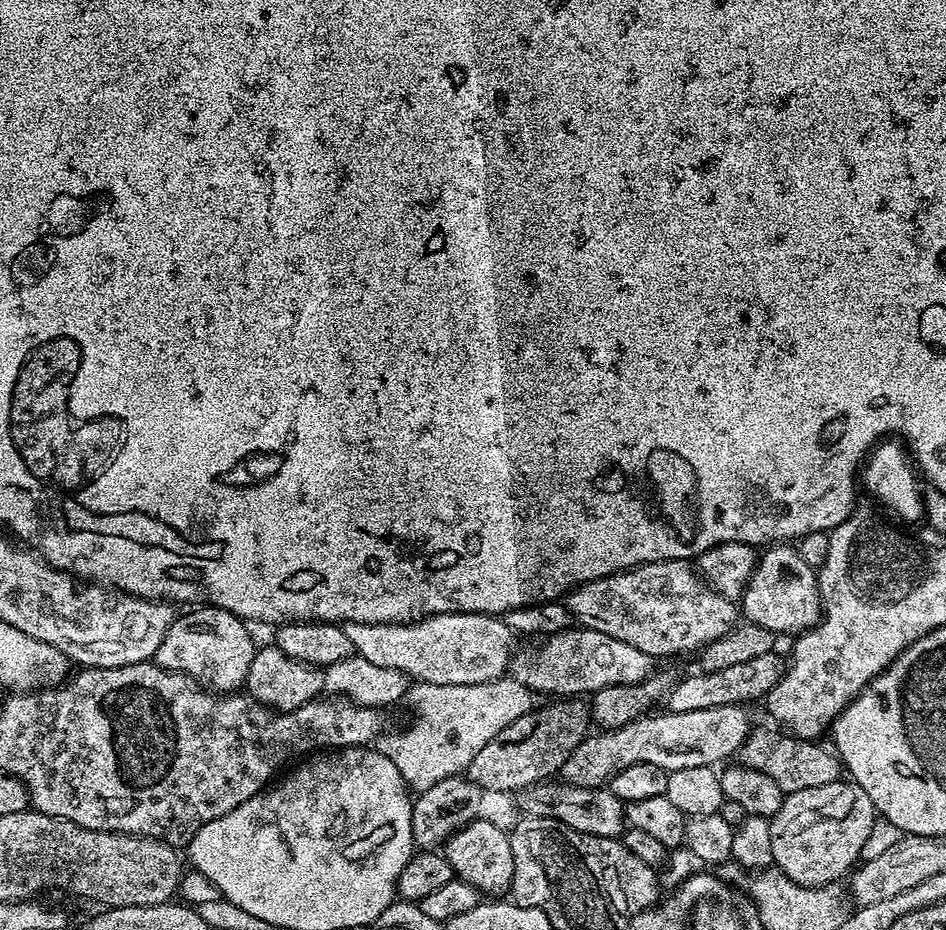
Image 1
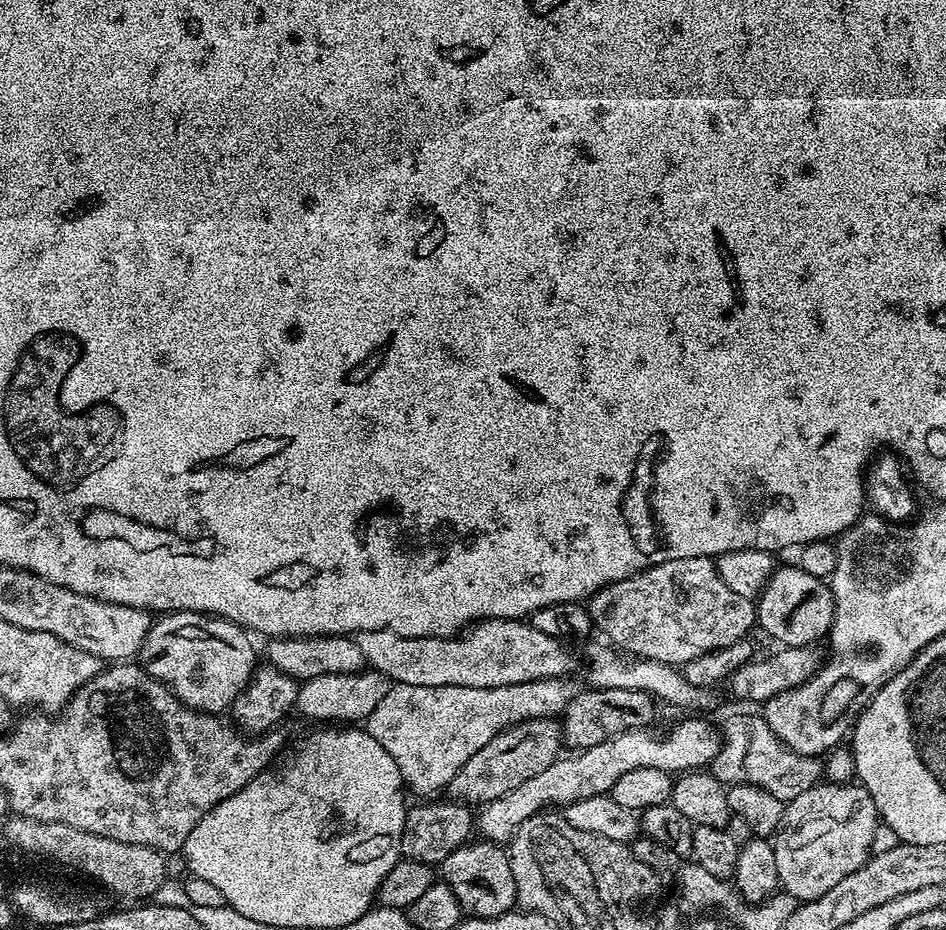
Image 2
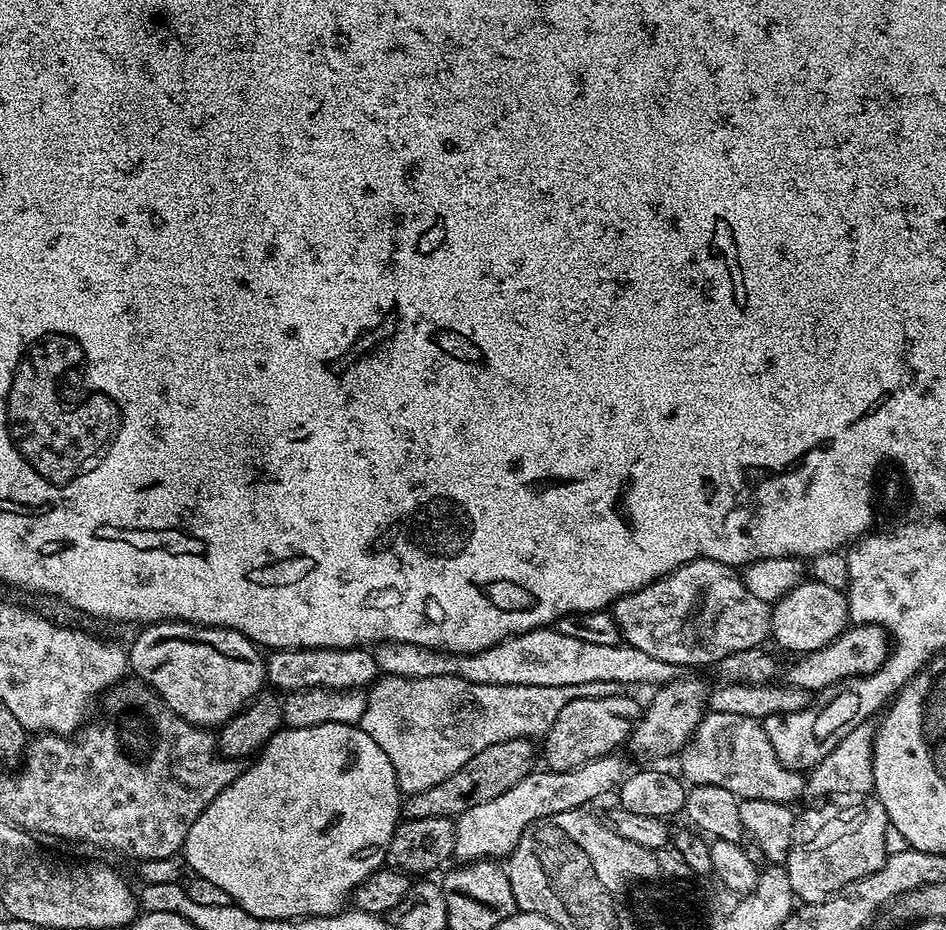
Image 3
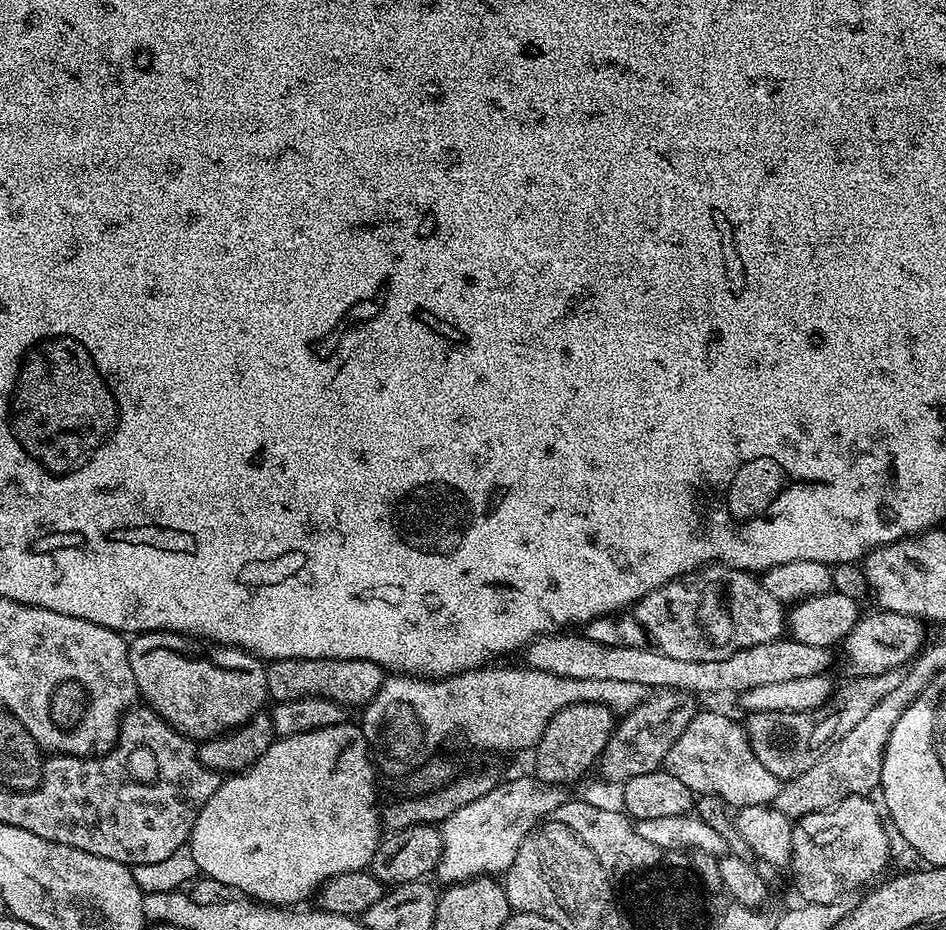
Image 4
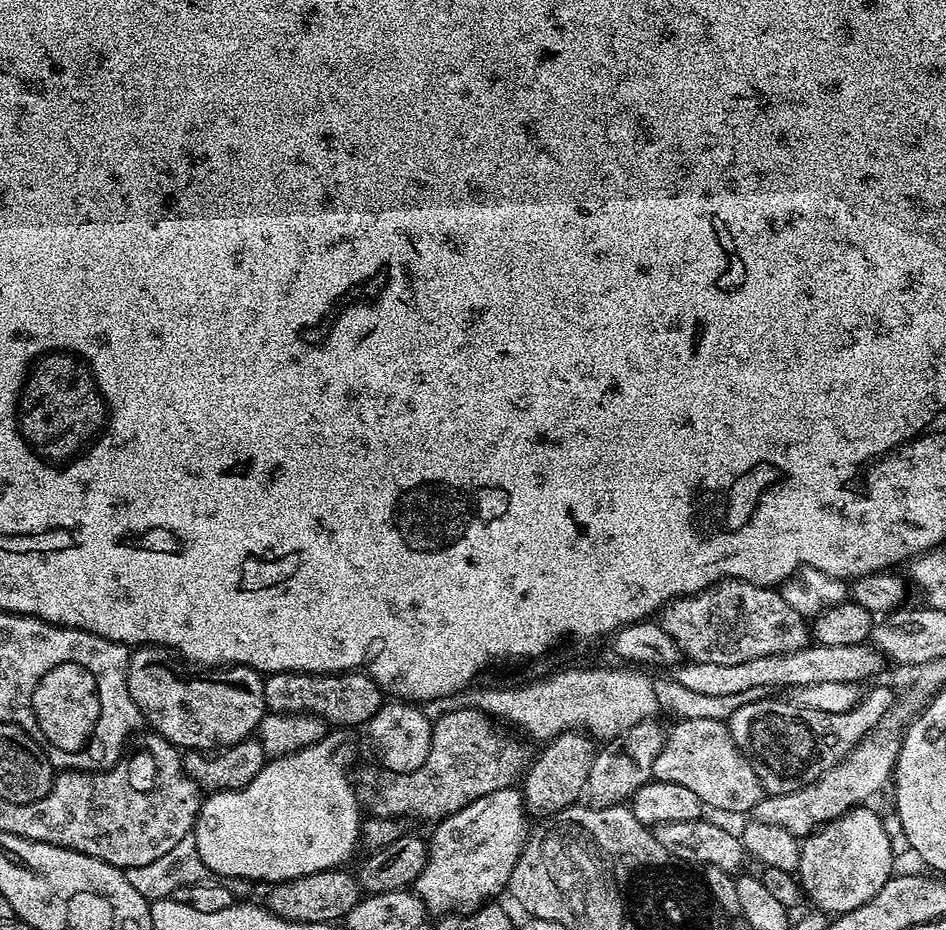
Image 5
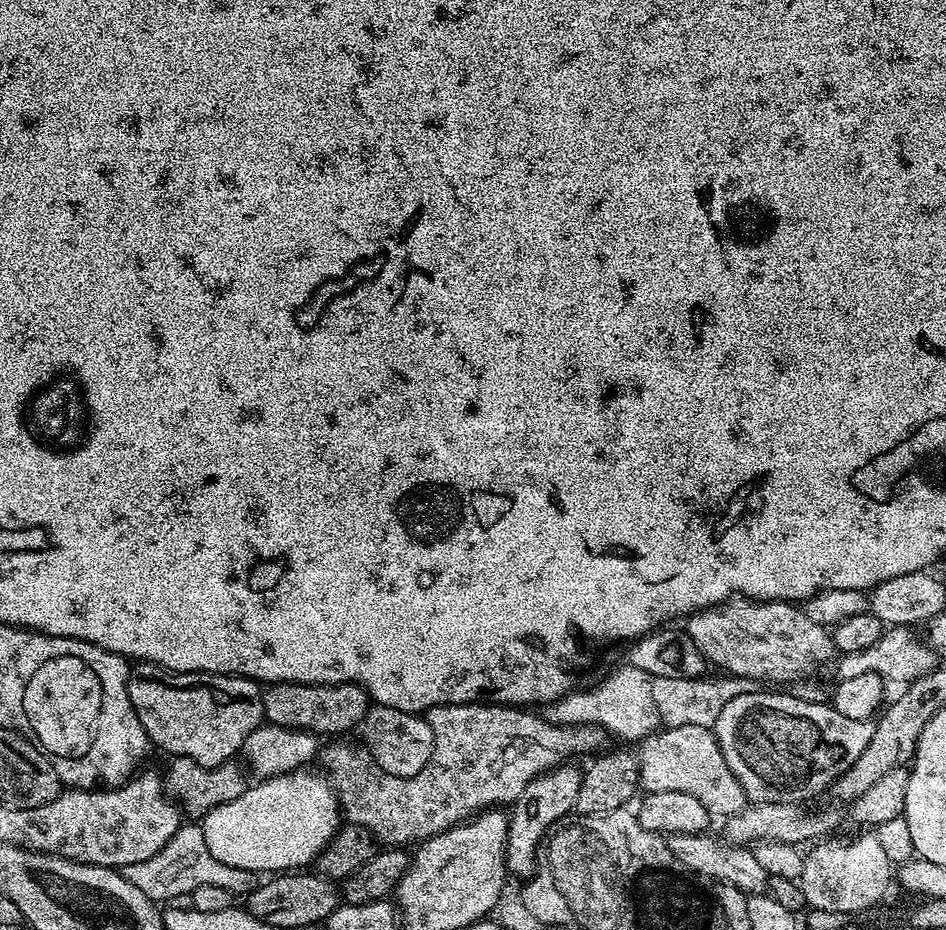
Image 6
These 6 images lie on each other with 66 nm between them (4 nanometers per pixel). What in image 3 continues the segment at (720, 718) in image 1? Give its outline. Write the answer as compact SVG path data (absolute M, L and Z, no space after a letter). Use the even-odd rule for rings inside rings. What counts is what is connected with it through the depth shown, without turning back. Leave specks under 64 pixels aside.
M620 754L599 756L569 772L551 770L533 770L522 782L514 782L506 794L498 794L491 802L482 802L461 816L455 817L456 851L455 859L460 862L469 860L495 860L511 856L518 838L538 818L550 814L562 814L566 810L584 808L591 800L604 796L615 789L624 780L626 767ZM501 856L501 857L500 857Z

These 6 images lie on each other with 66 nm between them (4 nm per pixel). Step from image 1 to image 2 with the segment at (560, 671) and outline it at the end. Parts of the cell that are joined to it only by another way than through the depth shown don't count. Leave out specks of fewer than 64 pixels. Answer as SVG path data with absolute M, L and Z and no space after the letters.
M612 646L604 648L592 648L588 652L588 681L594 688L617 688L618 690L642 690L650 692L657 701L668 704L677 704L685 708L685 713L696 714L701 708L701 713L712 714L720 704L720 696L708 686L697 686L683 679L681 673L673 665L654 662L653 660L641 660L639 658L625 658L618 654Z

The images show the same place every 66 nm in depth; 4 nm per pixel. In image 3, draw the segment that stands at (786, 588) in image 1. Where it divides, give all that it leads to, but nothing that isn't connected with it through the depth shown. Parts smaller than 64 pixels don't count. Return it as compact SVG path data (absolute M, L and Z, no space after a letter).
M811 578L801 580L790 594L771 605L772 631L771 639L777 640L782 647L792 654L822 650L838 639L849 627L848 597L844 592L834 590L834 586L826 586Z

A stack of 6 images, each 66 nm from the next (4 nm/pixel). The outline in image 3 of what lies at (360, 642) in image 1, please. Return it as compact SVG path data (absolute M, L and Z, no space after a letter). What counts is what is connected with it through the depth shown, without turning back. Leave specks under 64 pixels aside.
M552 626L519 632L516 636L499 640L486 650L467 654L440 652L437 648L391 642L375 645L374 651L383 675L408 679L452 675L468 679L470 683L518 686L575 686L586 682L612 682L619 686L625 684L661 686L677 679L682 672L677 664L662 662L662 658L654 658L629 644L621 642L614 646L598 646L595 642L582 642L579 638L558 634Z

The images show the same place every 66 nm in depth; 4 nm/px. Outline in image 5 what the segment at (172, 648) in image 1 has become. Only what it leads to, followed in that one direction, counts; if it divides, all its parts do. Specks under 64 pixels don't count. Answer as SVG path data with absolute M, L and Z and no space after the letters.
M158 644L137 647L128 658L128 689L130 698L138 706L143 723L151 731L181 750L210 752L241 744L259 729L260 719L266 715L264 707L264 676L241 664L208 666L197 670L189 666L170 648Z

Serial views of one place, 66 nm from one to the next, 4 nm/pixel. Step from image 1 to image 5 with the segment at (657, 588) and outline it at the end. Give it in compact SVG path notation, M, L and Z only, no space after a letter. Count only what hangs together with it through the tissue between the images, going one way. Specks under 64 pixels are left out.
M720 580L692 596L679 596L659 609L658 623L689 661L750 662L750 658L792 652L810 644L806 618L791 608L775 587L745 580Z

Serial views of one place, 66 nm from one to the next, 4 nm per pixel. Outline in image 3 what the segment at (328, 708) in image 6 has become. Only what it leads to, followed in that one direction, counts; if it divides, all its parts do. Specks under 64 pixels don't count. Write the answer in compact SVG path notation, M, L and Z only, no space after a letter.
M364 646L359 648L277 648L267 653L264 675L267 683L280 694L307 688L333 688L350 692L364 690L375 684L381 671L376 661L375 651Z

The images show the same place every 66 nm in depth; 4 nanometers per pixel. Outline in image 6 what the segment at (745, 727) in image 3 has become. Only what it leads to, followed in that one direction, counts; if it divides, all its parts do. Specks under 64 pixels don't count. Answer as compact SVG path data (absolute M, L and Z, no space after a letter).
M702 725L665 727L639 741L639 787L645 793L679 790L698 798L713 817L727 818L738 814L746 805L746 797L738 778L726 766L722 750L711 727Z

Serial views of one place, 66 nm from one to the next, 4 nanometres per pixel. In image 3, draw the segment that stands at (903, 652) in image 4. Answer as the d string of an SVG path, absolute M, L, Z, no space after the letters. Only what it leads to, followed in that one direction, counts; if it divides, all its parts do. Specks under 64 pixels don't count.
M880 624L851 625L822 650L806 652L799 655L786 670L783 671L785 683L809 692L820 692L840 680L852 676L865 676L873 673L884 664L891 651L891 637L887 629Z

